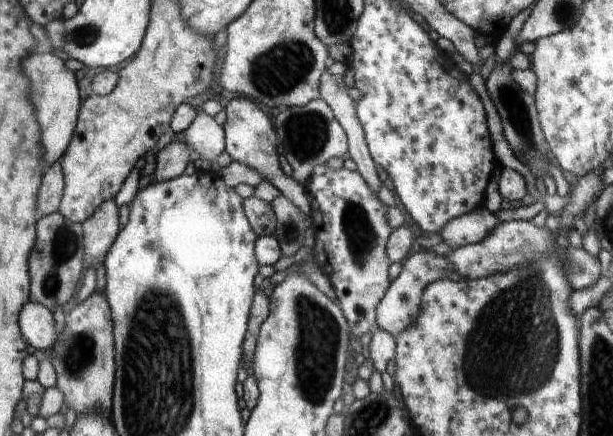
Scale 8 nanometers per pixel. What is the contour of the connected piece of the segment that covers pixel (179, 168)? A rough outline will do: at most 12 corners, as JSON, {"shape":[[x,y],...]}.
{"shape":[[183,133],[156,152],[151,183],[184,174],[189,149]]}

